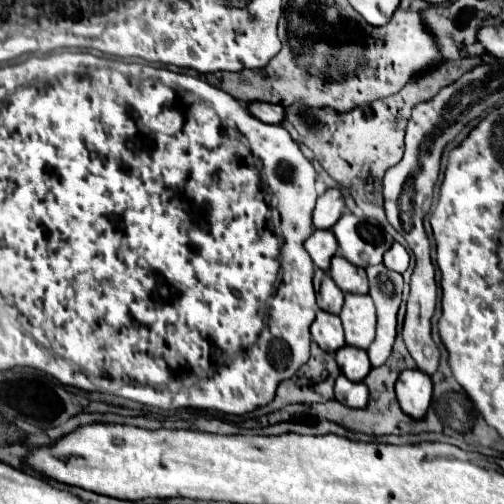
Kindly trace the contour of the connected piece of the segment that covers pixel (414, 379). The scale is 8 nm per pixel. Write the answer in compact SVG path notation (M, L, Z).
M404 370L396 382L396 396L408 416L422 418L432 400L430 376L420 370Z

